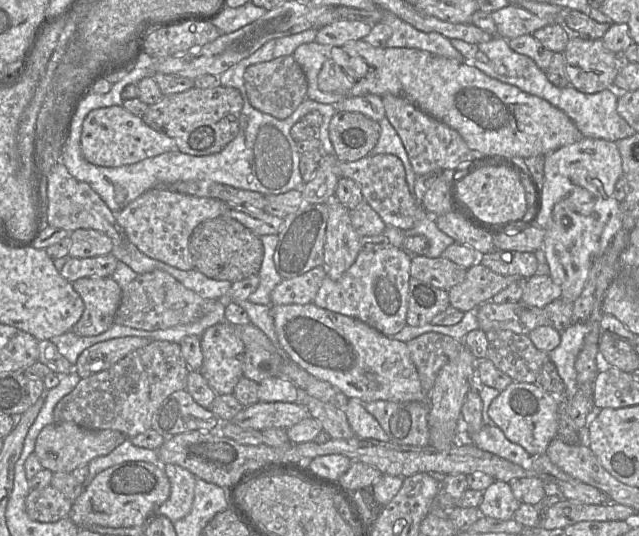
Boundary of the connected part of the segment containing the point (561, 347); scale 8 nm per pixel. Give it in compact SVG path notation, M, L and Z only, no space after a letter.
M574 321L561 332L560 344L548 353L549 359L557 368L566 385L566 399L571 399L578 391L576 358L581 351L587 326L583 321Z

